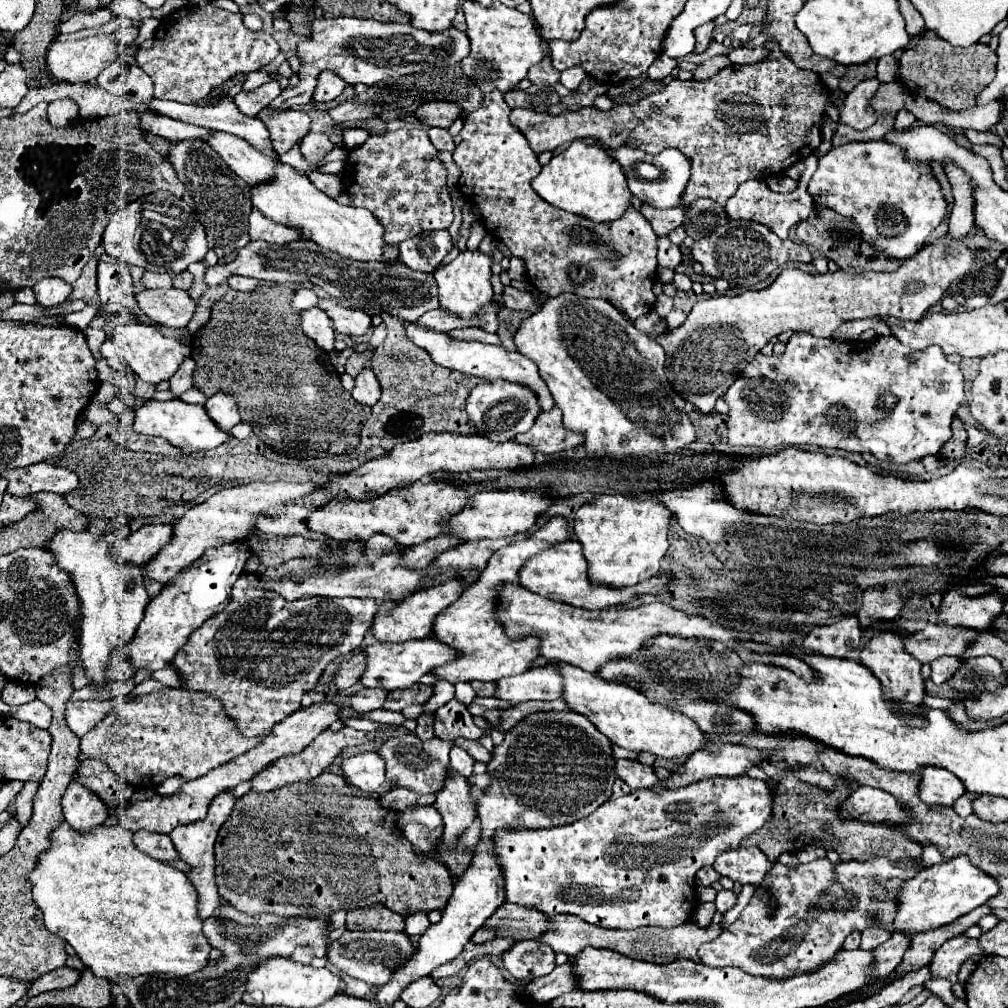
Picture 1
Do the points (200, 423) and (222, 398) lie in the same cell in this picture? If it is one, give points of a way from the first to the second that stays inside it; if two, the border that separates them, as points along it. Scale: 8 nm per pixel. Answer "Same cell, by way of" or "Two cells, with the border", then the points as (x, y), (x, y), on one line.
Two cells, with the border (204, 405), (205, 409), (207, 410), (207, 415), (210, 415), (211, 421), (213, 421), (213, 423), (215, 423), (215, 425), (221, 431), (230, 434)

